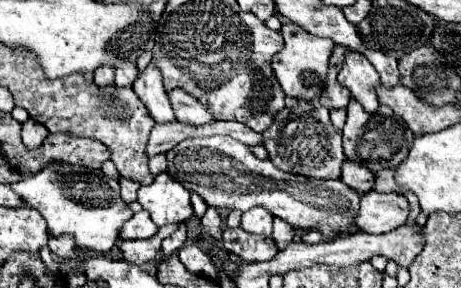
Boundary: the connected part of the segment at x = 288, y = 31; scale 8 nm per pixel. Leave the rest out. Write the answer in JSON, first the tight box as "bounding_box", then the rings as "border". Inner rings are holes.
{"bounding_box":[272,22,334,100],"border":[[[284,22],[280,30],[284,38],[284,48],[272,56],[272,70],[276,80],[280,82],[284,94],[296,98],[296,100],[314,100],[320,96],[326,74],[328,74],[328,60],[334,48],[334,42],[328,38],[318,38],[314,34],[308,34],[302,26],[294,22]]]}

